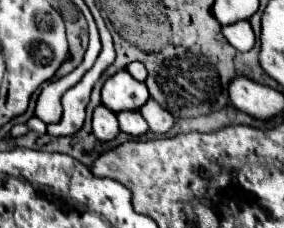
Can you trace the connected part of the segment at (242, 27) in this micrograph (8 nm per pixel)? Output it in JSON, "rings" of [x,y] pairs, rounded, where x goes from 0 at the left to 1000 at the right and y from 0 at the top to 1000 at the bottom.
{"rings":[[[842,88],[842,96],[820,96],[806,114],[785,114],[785,158],[842,228],[870,228],[898,202],[898,149],[891,149],[877,88]]]}

